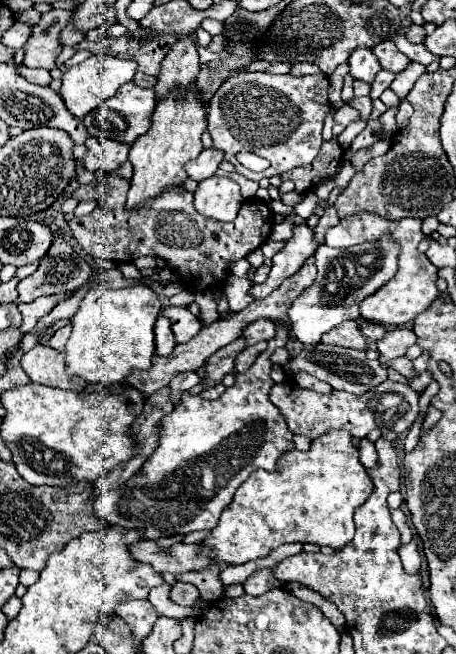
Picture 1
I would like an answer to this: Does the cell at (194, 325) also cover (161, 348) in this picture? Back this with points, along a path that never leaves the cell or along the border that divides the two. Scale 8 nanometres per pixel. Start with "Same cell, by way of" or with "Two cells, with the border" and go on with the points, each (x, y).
Two cells, with the border (160, 314), (167, 316), (171, 320), (171, 331), (174, 332), (174, 336), (177, 343)

